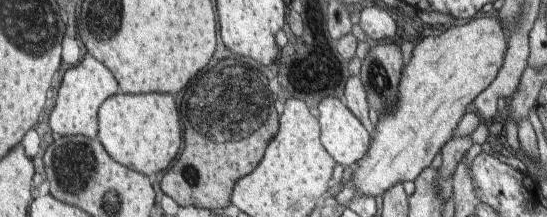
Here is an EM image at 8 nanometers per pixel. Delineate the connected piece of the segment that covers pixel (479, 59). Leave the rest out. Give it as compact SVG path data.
M485 16L461 26L453 25L439 36L427 35L414 41L413 56L403 66L399 94L397 94L397 108L387 116L383 114L379 118L375 126L375 134L371 138L371 146L354 167L352 184L359 197L373 199L378 196L383 197L398 183L415 181L419 174L432 164L441 148L452 140L453 132L466 114L467 106L497 78L508 50L508 38L499 18Z

